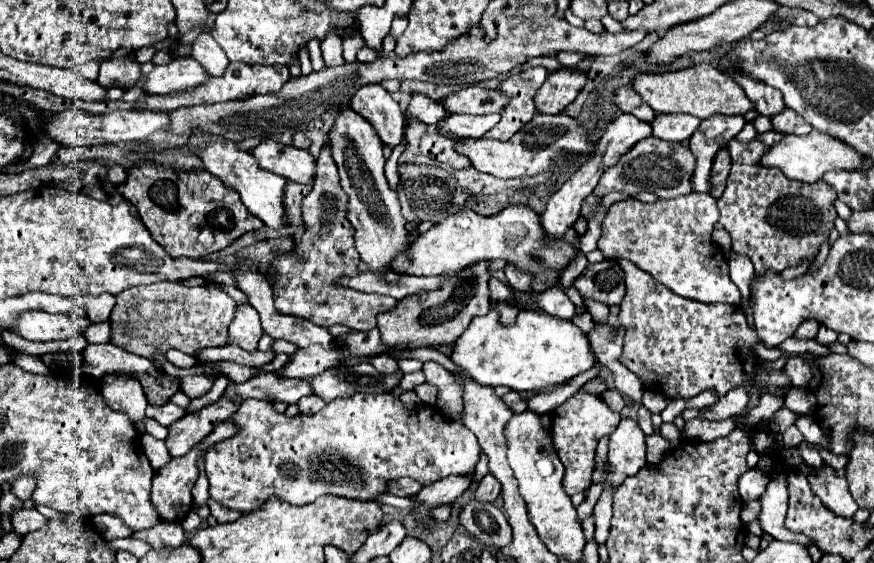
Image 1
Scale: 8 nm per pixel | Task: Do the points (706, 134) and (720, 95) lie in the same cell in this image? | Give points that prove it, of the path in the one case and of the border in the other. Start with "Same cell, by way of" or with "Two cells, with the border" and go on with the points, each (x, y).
Two cells, with the border (701, 119), (705, 119), (709, 116), (714, 116), (715, 114), (744, 116)

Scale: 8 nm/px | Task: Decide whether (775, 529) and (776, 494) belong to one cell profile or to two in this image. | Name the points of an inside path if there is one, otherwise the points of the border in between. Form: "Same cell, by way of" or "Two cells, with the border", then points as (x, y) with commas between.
Same cell, by way of (773, 515)

